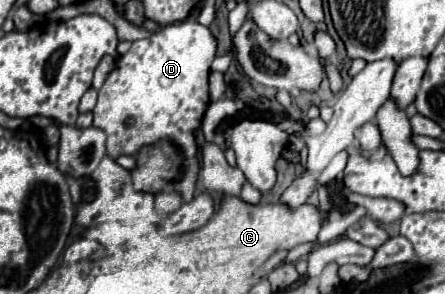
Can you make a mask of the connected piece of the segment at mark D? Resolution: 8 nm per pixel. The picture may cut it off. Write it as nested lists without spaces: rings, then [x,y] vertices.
[[[185,21],[183,25],[167,25],[149,39],[133,41],[131,49],[121,55],[115,69],[99,89],[99,99],[93,109],[93,125],[107,133],[107,155],[135,155],[139,147],[153,145],[163,137],[171,137],[185,155],[185,177],[175,183],[175,189],[189,203],[197,179],[197,145],[193,131],[201,125],[209,105],[207,77],[215,59],[217,41],[205,25]]]

